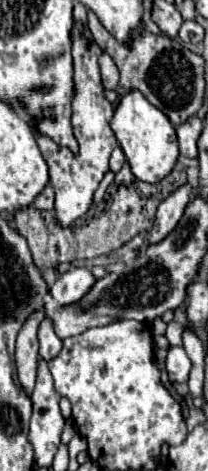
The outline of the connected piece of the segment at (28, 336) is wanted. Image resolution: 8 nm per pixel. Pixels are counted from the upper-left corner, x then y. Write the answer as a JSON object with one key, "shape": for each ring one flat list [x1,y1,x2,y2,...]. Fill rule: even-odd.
{"shape":[[46,309,34,311,30,319,22,325,18,339,16,339,16,367,18,367,18,379,24,387,24,391,30,395,36,381,36,367,38,367,38,323,46,319]]}

